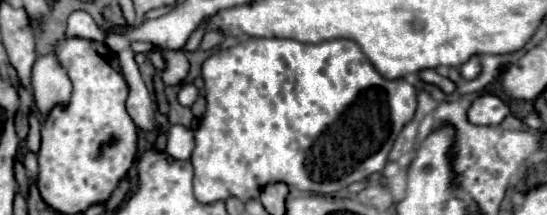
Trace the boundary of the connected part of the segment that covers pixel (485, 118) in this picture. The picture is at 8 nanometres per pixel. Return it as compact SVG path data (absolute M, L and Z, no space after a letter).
M480 95L468 109L468 121L476 125L500 125L510 113L508 105L496 95Z

